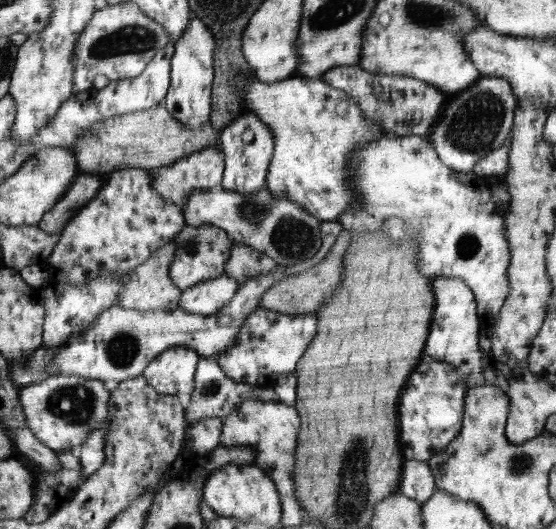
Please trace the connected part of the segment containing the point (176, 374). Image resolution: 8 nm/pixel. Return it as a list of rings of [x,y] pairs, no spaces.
[[[170,347],[145,368],[142,378],[163,395],[179,395],[185,399],[196,390],[200,362],[200,354],[194,349]]]

